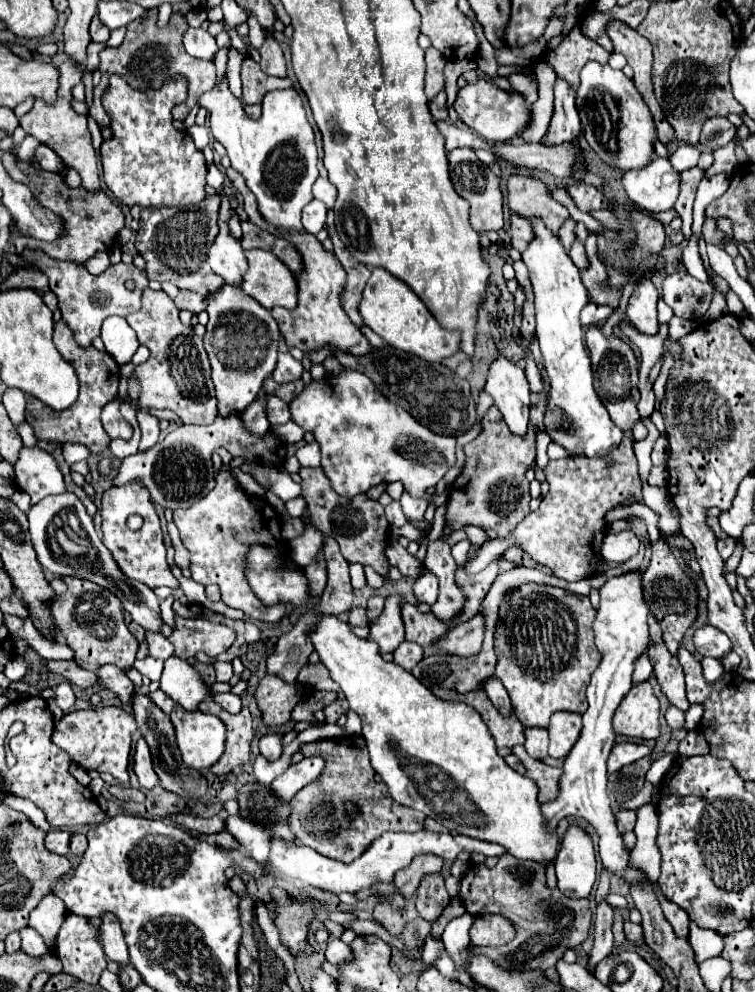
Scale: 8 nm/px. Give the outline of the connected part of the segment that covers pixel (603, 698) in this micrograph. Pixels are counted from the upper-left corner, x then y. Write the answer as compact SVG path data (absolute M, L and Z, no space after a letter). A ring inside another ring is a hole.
M633 569L629 573L607 579L607 583L599 589L599 593L601 593L601 607L593 621L593 631L595 631L595 645L601 653L601 663L593 671L591 683L587 687L589 709L583 713L581 735L573 745L573 749L569 751L569 755L565 757L563 773L559 777L559 793L553 801L545 803L541 811L549 833L555 831L557 823L563 817L575 815L587 819L599 833L599 855L603 865L609 871L617 873L625 883L637 883L647 881L647 877L641 869L627 869L629 853L623 847L623 837L617 831L615 817L611 813L607 797L607 757L615 743L615 731L611 723L615 709L633 687L631 675L635 669L635 661L649 647L649 625L647 625L649 609L643 599L643 569Z

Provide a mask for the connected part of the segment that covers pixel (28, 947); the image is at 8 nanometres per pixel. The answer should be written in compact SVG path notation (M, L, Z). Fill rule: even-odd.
M25 927L21 931L21 949L29 957L41 957L43 953L47 953L47 947L45 947L43 939L33 929L29 929L29 927Z

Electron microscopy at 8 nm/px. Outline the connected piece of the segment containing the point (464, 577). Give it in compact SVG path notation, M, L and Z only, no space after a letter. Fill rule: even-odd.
M499 555L497 559L493 559L493 561L487 565L487 569L483 569L483 571L477 573L477 575L469 575L469 573L465 571L465 565L467 565L467 563L459 565L457 585L459 585L461 591L465 593L467 603L465 603L463 615L459 615L457 621L467 621L469 617L473 617L473 615L477 613L483 597L487 595L489 587L493 585L495 577L499 575L499 561L501 561L501 559L503 559L503 555Z

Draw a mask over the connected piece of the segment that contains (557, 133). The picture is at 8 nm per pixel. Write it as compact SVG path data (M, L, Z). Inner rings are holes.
M561 77L555 81L555 109L553 117L549 123L549 131L543 139L547 145L559 145L565 141L573 141L579 137L581 123L579 123L579 113L575 109L575 89Z

